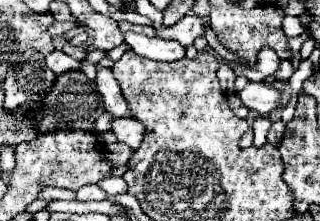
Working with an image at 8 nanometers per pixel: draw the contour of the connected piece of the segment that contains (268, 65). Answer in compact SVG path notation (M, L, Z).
M265 46L259 54L257 54L257 64L255 66L242 66L239 63L233 64L235 75L249 78L250 82L261 82L269 76L273 75L279 67L280 58L269 46Z

